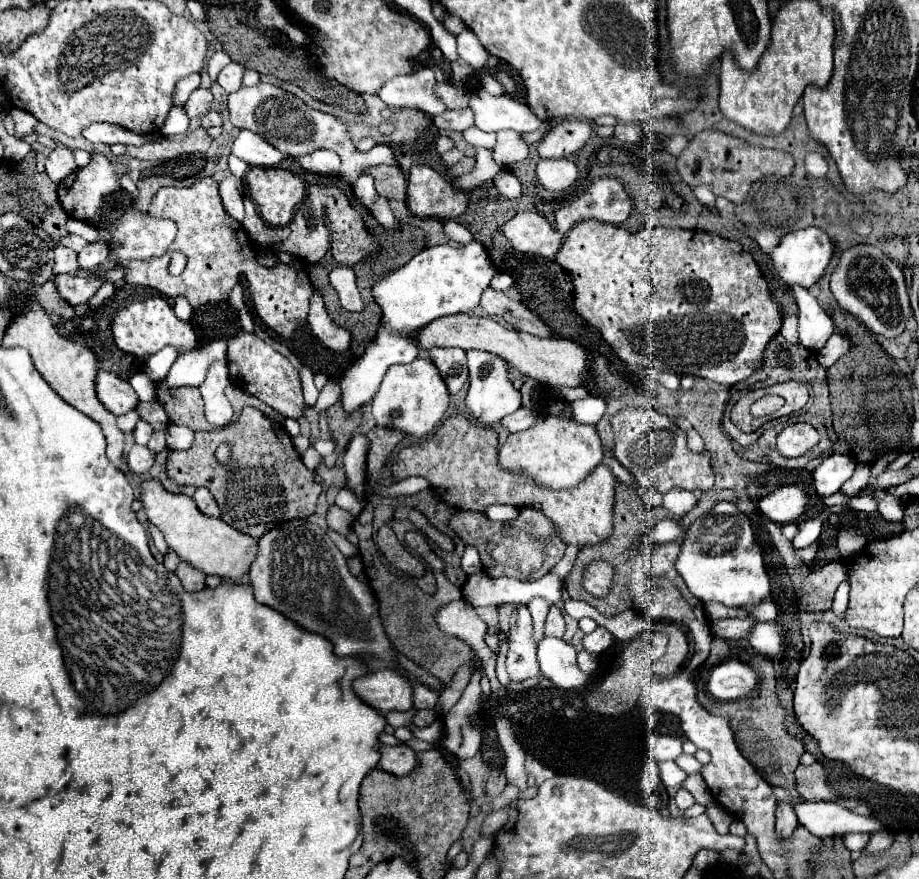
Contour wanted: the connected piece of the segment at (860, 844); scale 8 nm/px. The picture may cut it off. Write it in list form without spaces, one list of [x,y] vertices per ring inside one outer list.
[[[867,832],[845,834],[843,840],[845,840],[845,846],[847,846],[849,850],[865,850],[865,846],[867,846],[869,840],[871,840],[871,834],[867,834]]]

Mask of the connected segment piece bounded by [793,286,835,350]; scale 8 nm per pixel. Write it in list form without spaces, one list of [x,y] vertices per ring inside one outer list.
[[[793,288],[799,306],[799,342],[809,350],[819,350],[833,334],[833,320],[817,304],[807,288]]]

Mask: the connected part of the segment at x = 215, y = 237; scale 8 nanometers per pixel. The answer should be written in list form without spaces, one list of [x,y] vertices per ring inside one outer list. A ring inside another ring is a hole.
[[[203,178],[197,182],[197,186],[191,188],[161,188],[149,204],[149,214],[155,218],[173,220],[179,230],[171,250],[165,252],[161,258],[125,262],[123,268],[127,270],[127,282],[139,286],[153,286],[155,290],[171,298],[183,294],[193,308],[199,308],[205,302],[225,300],[229,288],[233,288],[235,282],[243,282],[247,284],[253,306],[261,320],[279,336],[289,338],[297,324],[305,322],[313,286],[297,286],[295,270],[287,268],[281,262],[273,268],[263,268],[255,262],[255,252],[237,232],[241,230],[241,224],[237,224],[225,212],[217,182],[213,178]],[[175,250],[187,254],[187,266],[181,276],[169,274],[169,260],[171,252]]]

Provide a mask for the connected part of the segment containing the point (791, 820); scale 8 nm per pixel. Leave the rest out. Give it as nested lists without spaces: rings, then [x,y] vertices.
[[[777,802],[777,826],[775,832],[779,838],[791,838],[793,830],[797,828],[797,816],[793,812],[793,804],[789,802]]]

